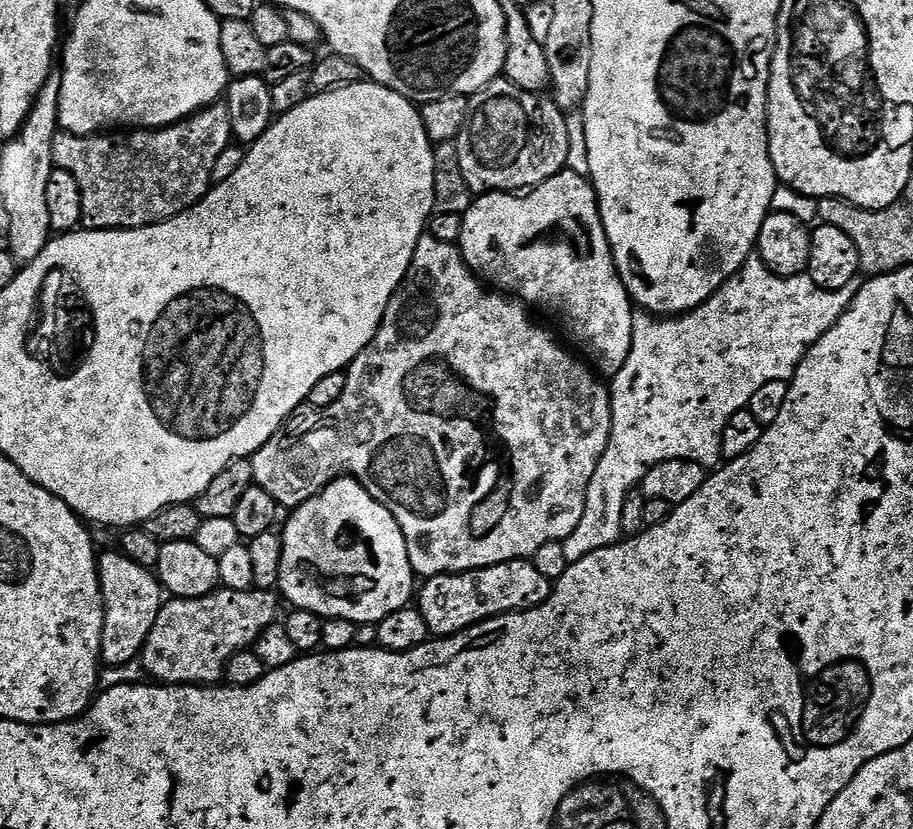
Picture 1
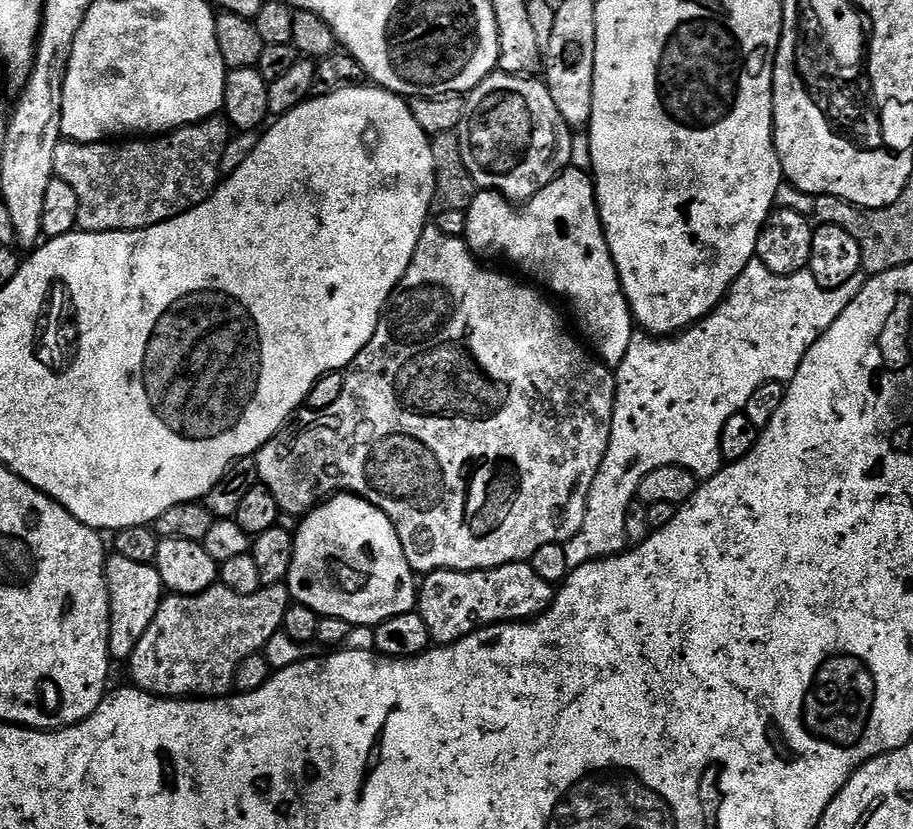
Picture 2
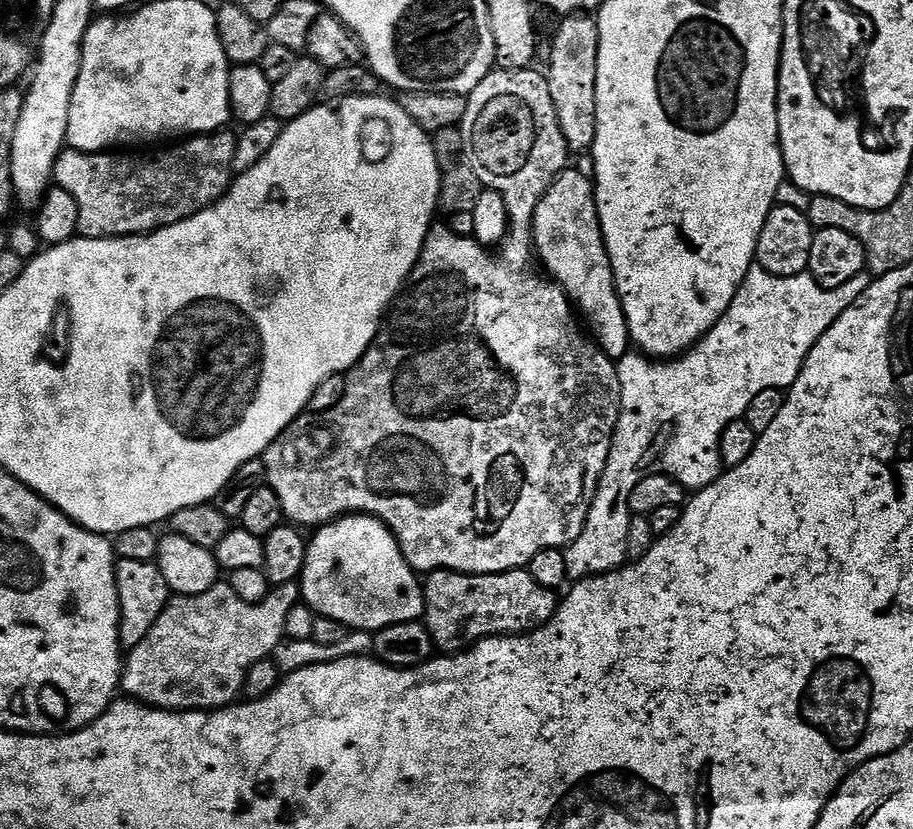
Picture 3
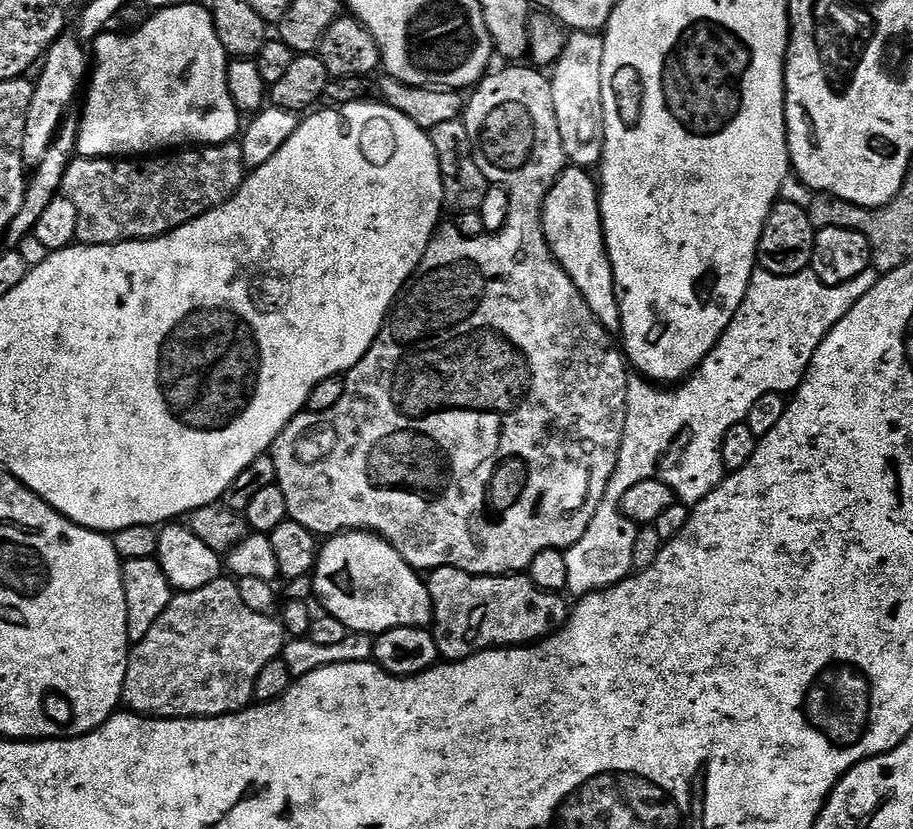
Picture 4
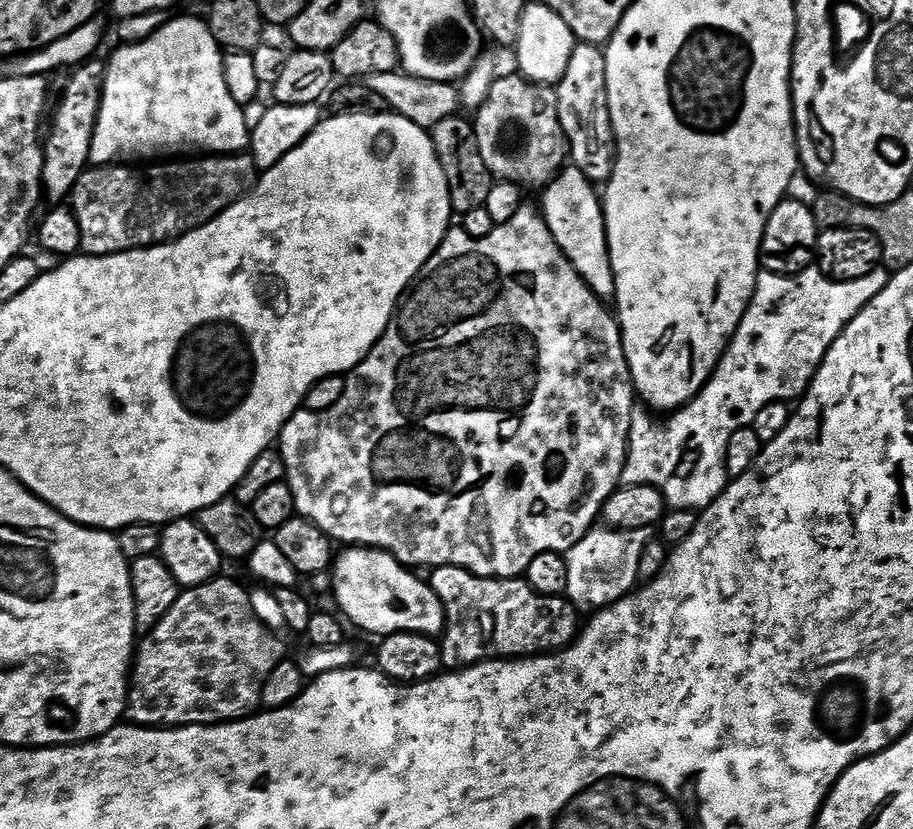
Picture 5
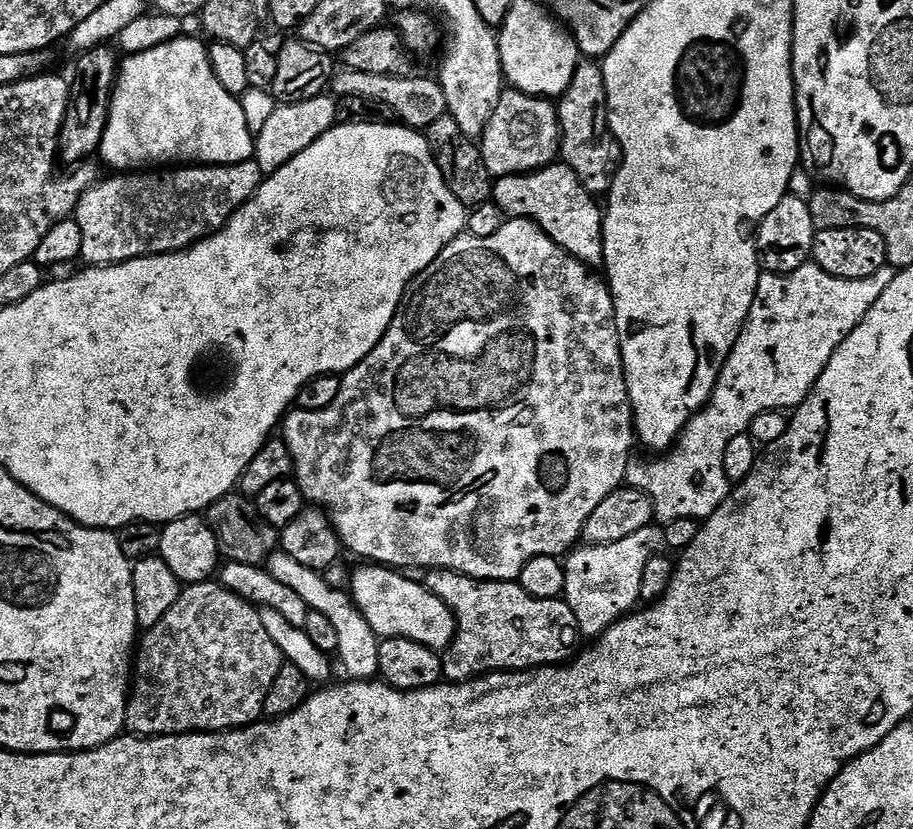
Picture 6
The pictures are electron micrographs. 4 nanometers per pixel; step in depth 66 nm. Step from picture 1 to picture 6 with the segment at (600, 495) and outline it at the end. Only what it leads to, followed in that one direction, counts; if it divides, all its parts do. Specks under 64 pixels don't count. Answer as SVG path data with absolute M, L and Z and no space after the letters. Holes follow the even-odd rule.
M814 262L804 264L798 270L787 274L761 275L752 308L744 321L744 328L736 340L736 346L732 348L728 361L724 363L724 368L716 380L712 399L693 415L691 422L680 431L679 440L667 449L663 458L652 458L656 460L650 461L649 464L629 463L627 487L639 488L656 502L669 500L670 503L676 504L677 513L691 514L700 522L707 520L730 494L730 481L726 478L724 469L724 455L726 446L730 446L730 438L745 435L753 418L758 414L799 408L812 392L816 379L826 370L838 345L860 325L862 318L866 318L866 314L874 306L876 299L884 293L893 275L893 269L885 266L870 278L843 280L824 272ZM644 532L630 534L622 542L585 543L567 553L564 566L562 599L573 610L576 625L583 637L598 638L614 621L629 615L641 603L642 572L646 559Z

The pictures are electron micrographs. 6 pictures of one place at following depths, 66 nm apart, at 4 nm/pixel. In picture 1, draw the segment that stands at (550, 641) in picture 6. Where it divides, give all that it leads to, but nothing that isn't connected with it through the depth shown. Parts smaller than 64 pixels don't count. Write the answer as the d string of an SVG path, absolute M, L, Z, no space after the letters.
M531 559L511 560L485 568L471 568L469 572L450 572L429 576L419 585L418 607L433 637L452 636L491 616L520 612L544 604L552 593L553 581L542 578L534 570Z

